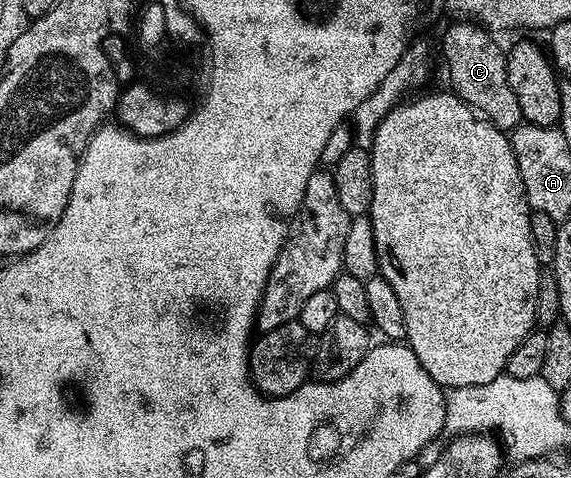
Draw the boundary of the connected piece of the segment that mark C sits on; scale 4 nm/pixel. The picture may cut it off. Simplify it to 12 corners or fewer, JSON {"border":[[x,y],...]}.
{"border":[[477,22],[442,34],[449,89],[498,130],[523,125],[506,50]]}

